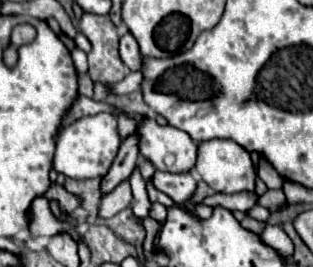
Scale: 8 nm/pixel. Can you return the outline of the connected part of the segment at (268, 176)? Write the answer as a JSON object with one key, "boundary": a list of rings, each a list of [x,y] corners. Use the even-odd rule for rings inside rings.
{"boundary":[[[260,160],[260,172],[258,172],[258,178],[260,178],[268,188],[282,188],[282,184],[284,184],[282,176],[280,176],[266,160]]]}

